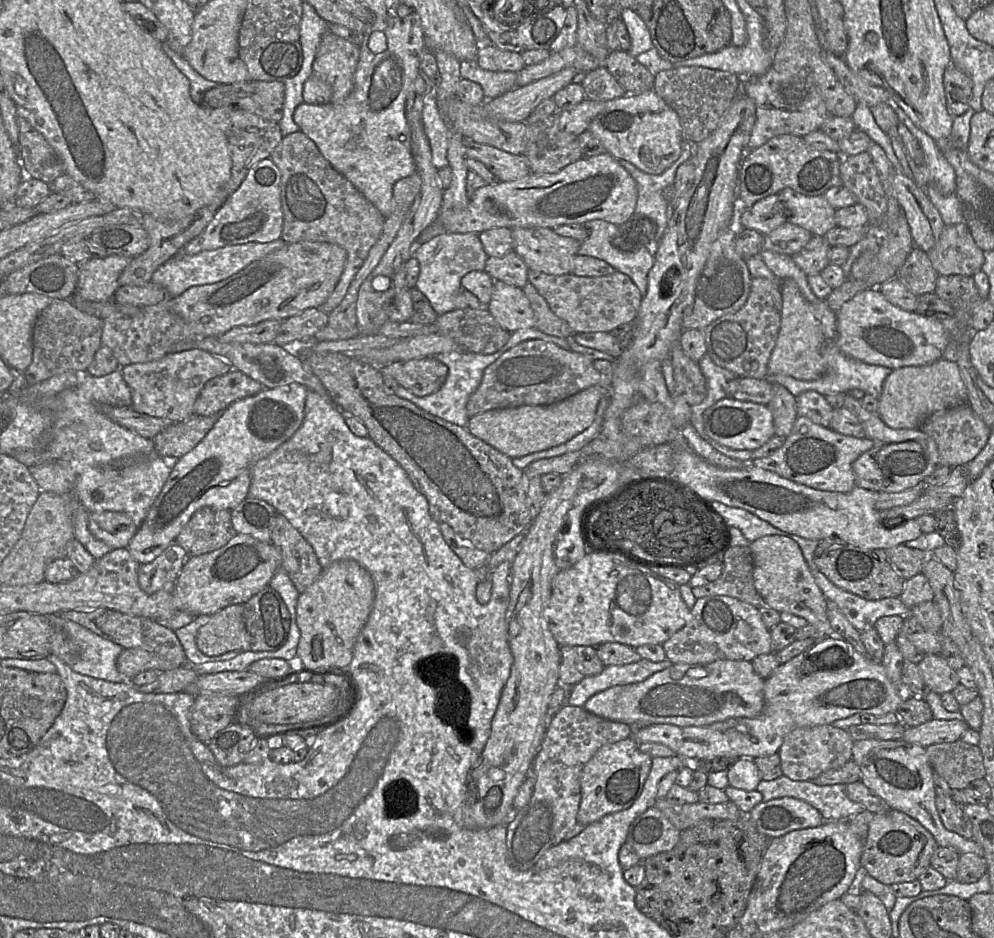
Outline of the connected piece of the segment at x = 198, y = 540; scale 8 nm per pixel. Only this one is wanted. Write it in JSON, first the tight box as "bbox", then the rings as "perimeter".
{"bbox":[176,510,237,556],"perimeter":[[[197,510],[176,538],[188,556],[199,556],[226,545],[237,534],[229,510]]]}

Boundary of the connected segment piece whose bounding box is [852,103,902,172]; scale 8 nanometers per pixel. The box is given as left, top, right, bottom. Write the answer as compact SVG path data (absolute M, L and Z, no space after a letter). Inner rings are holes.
M857 103L852 119L855 129L864 132L873 142L877 143L884 150L894 171L900 172L900 169L902 168L894 157L896 154L893 150L891 141L888 135L877 125L869 107Z

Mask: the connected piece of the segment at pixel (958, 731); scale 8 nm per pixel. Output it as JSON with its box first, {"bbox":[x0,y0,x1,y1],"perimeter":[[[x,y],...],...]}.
{"bbox":[903,718,968,748],"perimeter":[[[933,718],[917,727],[906,728],[903,740],[908,745],[927,748],[933,744],[955,742],[968,728],[964,719],[937,720]]]}

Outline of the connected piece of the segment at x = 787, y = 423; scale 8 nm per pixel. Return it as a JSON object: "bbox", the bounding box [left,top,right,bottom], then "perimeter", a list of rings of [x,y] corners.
{"bbox":[767,383,799,438],"perimeter":[[[774,383],[774,396],[767,405],[773,415],[775,434],[787,438],[799,417],[796,397],[784,386]]]}

